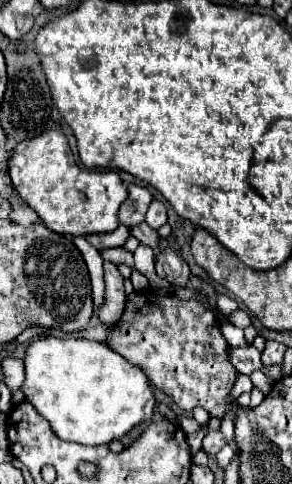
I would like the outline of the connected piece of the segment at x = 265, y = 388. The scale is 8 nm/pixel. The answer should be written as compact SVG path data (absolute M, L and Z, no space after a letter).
M254 371L254 373L250 373L250 379L252 379L252 385L264 393L264 397L272 391L272 381L270 381L262 371Z

